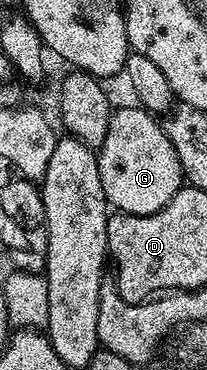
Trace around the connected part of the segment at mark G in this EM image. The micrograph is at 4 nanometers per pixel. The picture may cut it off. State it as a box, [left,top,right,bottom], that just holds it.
[96,106,185,216]

